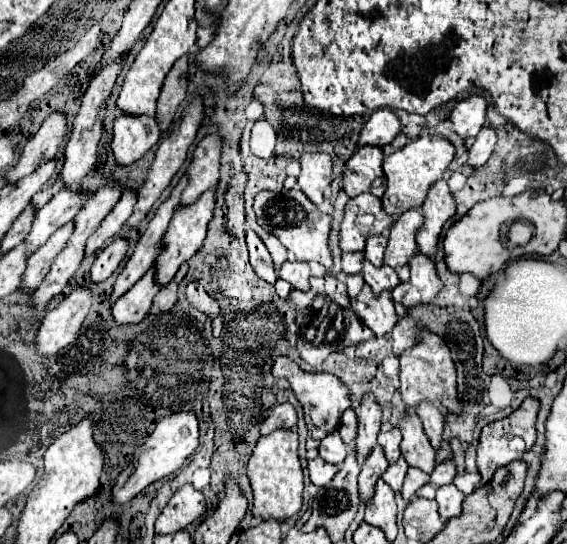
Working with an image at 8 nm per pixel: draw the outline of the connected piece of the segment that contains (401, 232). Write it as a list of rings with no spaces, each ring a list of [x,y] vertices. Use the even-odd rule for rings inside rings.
[[[408,209],[406,213],[398,215],[390,227],[384,263],[390,265],[402,281],[408,281],[408,259],[418,251],[414,241],[418,225],[422,225],[420,209]]]

